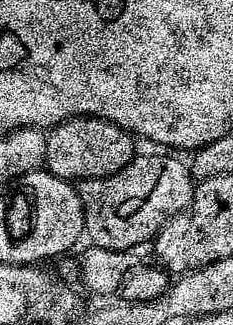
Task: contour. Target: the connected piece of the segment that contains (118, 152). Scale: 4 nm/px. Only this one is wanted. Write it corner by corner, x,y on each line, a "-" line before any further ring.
69,119
49,132
44,167
51,175
67,181
107,179
134,162
134,143
135,136
103,119

